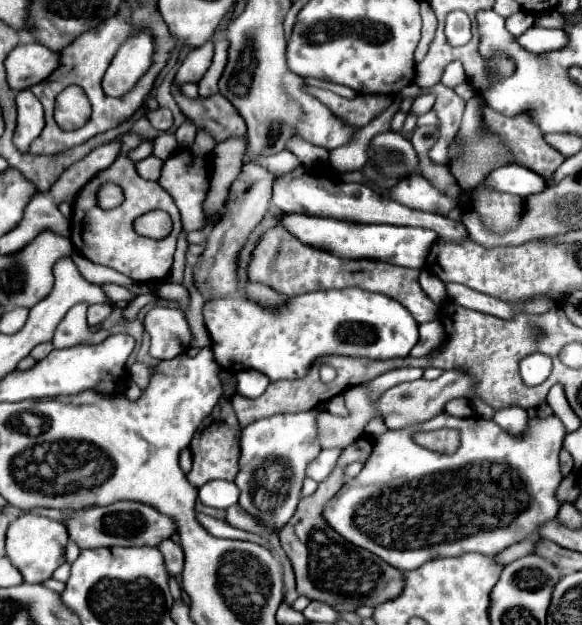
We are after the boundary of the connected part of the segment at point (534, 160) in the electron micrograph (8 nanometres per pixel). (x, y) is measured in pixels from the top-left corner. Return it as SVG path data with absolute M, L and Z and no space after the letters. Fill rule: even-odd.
M487 107L485 121L503 137L503 141L509 143L515 153L515 163L541 173L545 181L549 181L553 171L565 161L561 153L543 141L543 133L535 123L531 123L529 117L503 117L501 113L495 113L491 107Z

